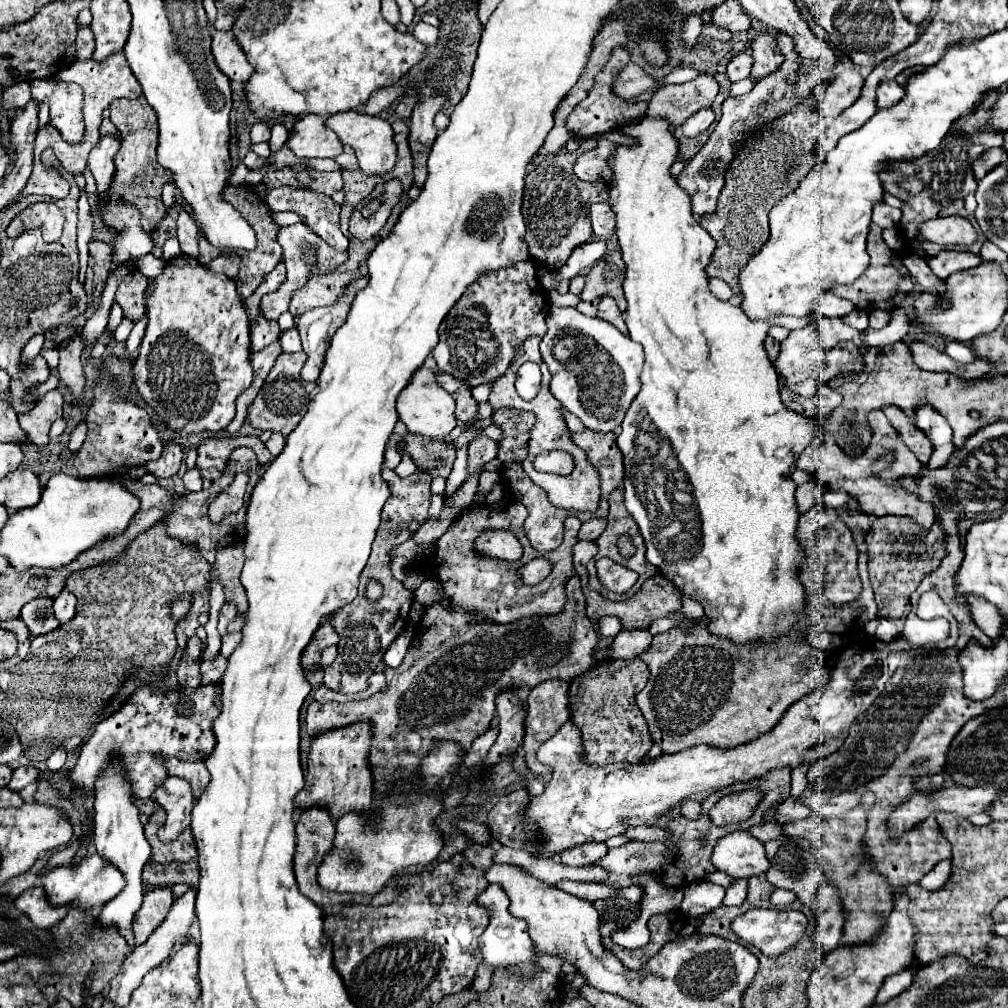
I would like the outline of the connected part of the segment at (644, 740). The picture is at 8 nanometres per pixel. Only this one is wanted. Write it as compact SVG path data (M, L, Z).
M636 658L632 662L608 660L608 662L598 662L596 666L592 666L590 670L586 670L584 674L576 676L570 682L570 720L580 730L584 762L588 762L592 766L608 766L614 762L636 764L648 754L648 750L652 748L652 738L650 738L646 720L636 704L636 696L634 696L636 692L640 692L646 686L648 676L650 676L650 668L644 666L644 662L640 658Z

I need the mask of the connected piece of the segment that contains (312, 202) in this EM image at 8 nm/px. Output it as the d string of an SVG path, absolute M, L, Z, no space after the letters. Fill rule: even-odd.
M266 188L266 204L272 212L296 212L304 218L320 238L324 238L336 250L348 250L348 240L340 232L338 214L340 206L326 194L312 192L308 188Z

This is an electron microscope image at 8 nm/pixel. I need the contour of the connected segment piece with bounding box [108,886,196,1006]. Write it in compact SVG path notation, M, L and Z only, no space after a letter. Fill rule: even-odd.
M190 886L190 890L188 890L184 896L176 898L176 902L172 904L166 920L152 932L152 936L148 938L148 942L142 944L142 946L138 946L138 948L134 950L134 954L124 960L122 970L120 970L118 976L110 982L108 996L112 996L112 1002L120 1002L120 1006L122 1006L124 1002L128 1002L132 990L134 990L136 986L140 986L144 974L146 974L148 970L152 970L154 966L158 966L164 958L168 958L168 954L172 952L172 948L174 948L176 944L182 944L182 942L184 942L184 938L190 934L190 928L192 928L192 922L194 922L194 902L196 902L196 888Z

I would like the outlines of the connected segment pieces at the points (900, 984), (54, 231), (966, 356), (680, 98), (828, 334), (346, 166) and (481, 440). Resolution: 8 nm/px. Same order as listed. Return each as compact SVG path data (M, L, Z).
M904 970L902 974L894 974L894 976L890 976L888 980L884 980L884 986L880 988L874 1004L876 1004L876 1006L884 1006L890 998L894 998L894 996L898 996L900 992L908 990L910 984L912 984L912 978L914 978L912 970Z
M38 202L38 204L28 206L22 214L18 214L10 222L6 234L10 238L16 238L18 234L26 230L38 228L42 232L44 242L56 242L62 234L62 226L64 226L62 210L52 202Z
M946 342L946 352L956 360L956 362L972 362L974 360L974 352L962 344L962 342Z
M702 74L684 84L662 86L648 104L648 116L664 118L668 120L670 130L676 130L698 110L710 108L716 94L718 82L708 74Z
M824 316L820 320L818 336L820 336L820 344L822 344L824 350L826 348L834 348L840 342L852 342L852 344L858 346L860 356L864 356L868 352L868 344L864 342L864 332L848 326L844 322L844 318L840 318L840 316L836 316L836 318Z
M344 146L344 152L340 156L336 156L334 160L338 162L338 166L342 170L360 170L358 158L356 158L356 154L354 154L354 150L350 146Z
M478 436L476 440L472 440L470 446L468 446L468 468L470 468L470 474L480 472L480 468L496 456L496 450L498 450L498 444L494 440L486 438L486 436Z

